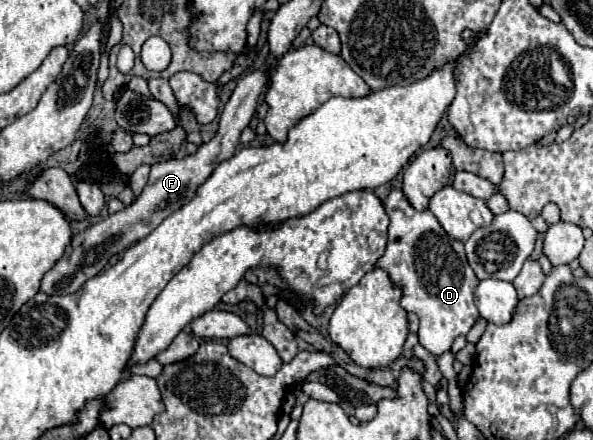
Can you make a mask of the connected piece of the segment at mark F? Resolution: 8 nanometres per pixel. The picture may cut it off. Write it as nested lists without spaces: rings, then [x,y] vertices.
[[[252,71],[246,77],[242,77],[220,113],[218,133],[208,143],[202,143],[194,155],[152,165],[150,179],[148,179],[142,195],[132,205],[128,205],[124,211],[108,215],[106,219],[90,225],[86,231],[76,233],[70,247],[64,251],[62,259],[44,275],[40,291],[44,291],[46,295],[76,293],[82,283],[96,277],[106,267],[106,263],[110,261],[112,255],[122,253],[136,241],[150,235],[168,215],[172,215],[172,211],[176,211],[184,203],[188,203],[188,199],[192,199],[192,193],[196,193],[196,189],[212,175],[212,171],[218,167],[218,163],[222,163],[234,155],[240,133],[250,123],[258,97],[264,91],[266,83],[268,83],[268,75],[264,71]]]

